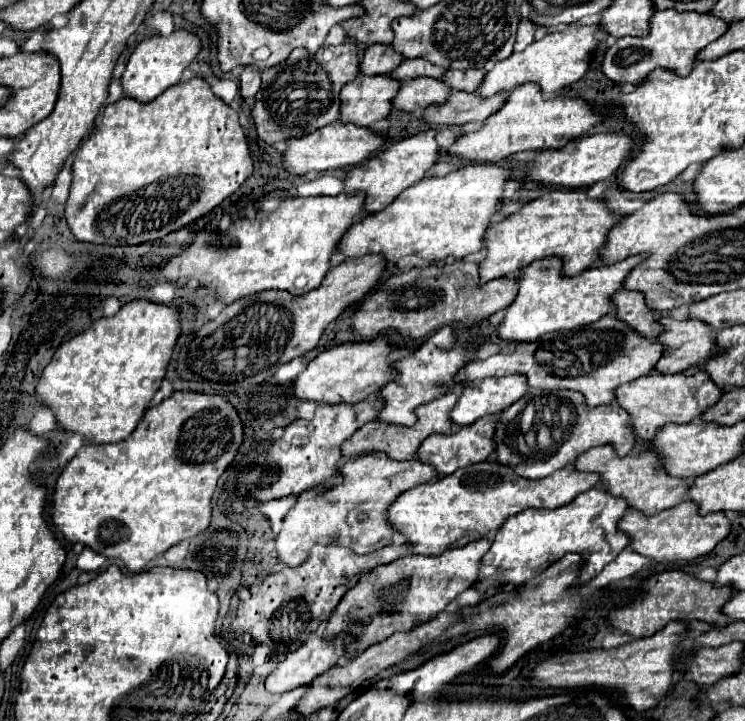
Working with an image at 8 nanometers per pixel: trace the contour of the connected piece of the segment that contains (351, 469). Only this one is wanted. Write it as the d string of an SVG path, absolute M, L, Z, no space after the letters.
M380 452L348 458L338 466L338 472L344 478L342 484L330 488L328 492L302 492L298 496L298 502L286 514L282 530L276 538L298 540L298 546L276 546L276 554L284 564L302 564L314 544L344 546L354 554L370 554L372 550L390 544L396 532L388 528L388 520L384 522L388 504L392 504L392 500L396 500L402 492L432 480L432 470L428 468L428 464L420 464L420 460L416 458L402 462L388 460L388 456L382 456Z

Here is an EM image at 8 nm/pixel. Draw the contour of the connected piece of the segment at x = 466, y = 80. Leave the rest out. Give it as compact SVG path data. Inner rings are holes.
M446 70L440 80L448 84L452 90L462 90L462 92L474 92L484 78L484 72L480 70Z

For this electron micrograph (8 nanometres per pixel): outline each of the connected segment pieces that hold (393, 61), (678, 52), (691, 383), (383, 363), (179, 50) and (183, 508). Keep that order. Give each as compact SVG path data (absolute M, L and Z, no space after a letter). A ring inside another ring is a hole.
M382 44L366 46L360 58L360 72L366 76L390 74L392 70L398 68L402 60L404 60L402 56L396 56L396 52L392 52L392 46L382 46Z
M660 10L650 18L650 32L644 38L620 38L616 40L604 54L602 72L608 80L616 84L638 84L646 72L654 68L672 70L678 76L686 76L692 70L696 54L706 48L710 42L720 38L728 30L720 18L712 14L696 14L696 12L676 12L676 10Z
M690 370L682 374L672 374L672 376L660 376L658 372L640 376L634 382L618 386L614 392L614 402L628 412L634 436L650 440L668 422L688 424L688 422L700 420L704 408L716 404L720 396L722 396L720 388L708 378L706 372Z
M382 336L380 340L370 342L348 342L334 348L328 348L320 352L314 360L308 362L306 370L296 376L292 382L294 386L294 398L308 400L316 404L356 404L376 394L376 388L382 388L392 380L392 362L388 360L388 354L394 348L388 344L388 340Z
M176 30L170 36L144 38L136 46L136 50L132 52L132 56L126 64L126 70L120 78L120 84L124 88L124 96L138 100L138 102L154 100L166 88L174 86L180 80L180 74L190 66L190 62L196 58L198 52L200 52L200 40L186 30Z
M174 392L162 404L146 410L128 440L108 444L108 448L82 446L66 464L52 496L50 514L56 530L68 542L80 542L106 558L120 558L130 572L142 570L158 554L208 528L216 482L242 444L242 428L238 412L222 396Z

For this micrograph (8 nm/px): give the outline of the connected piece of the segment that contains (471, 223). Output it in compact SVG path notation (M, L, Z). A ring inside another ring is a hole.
M468 164L468 166L462 166L462 168L458 168L458 170L454 170L454 172L446 174L446 176L442 176L442 178L424 178L424 180L416 182L414 186L406 188L406 190L404 190L392 204L388 204L388 208L384 208L382 212L368 214L368 216L364 216L360 222L352 224L352 228L348 228L346 234L340 238L336 250L338 250L338 254L344 256L344 258L360 258L360 256L364 256L364 254L382 254L390 264L396 264L396 262L398 265L401 264L401 269L398 268L394 270L394 273L391 273L391 275L408 270L408 261L402 261L408 254L414 254L414 256L418 256L418 258L422 258L422 260L426 260L426 262L442 262L442 260L446 260L446 256L454 256L454 258L462 260L464 256L468 256L468 254L472 254L472 252L478 252L478 250L482 248L484 232L486 232L486 228L488 228L488 224L490 224L492 214L496 212L496 206L502 204L502 202L500 202L500 194L502 194L504 184L506 184L508 180L510 180L510 170L498 168L498 166L492 166L492 164Z

